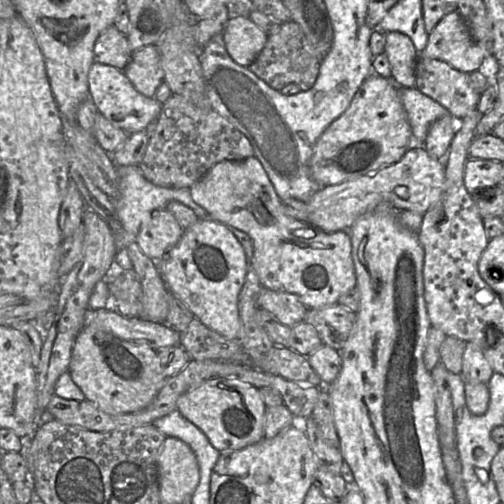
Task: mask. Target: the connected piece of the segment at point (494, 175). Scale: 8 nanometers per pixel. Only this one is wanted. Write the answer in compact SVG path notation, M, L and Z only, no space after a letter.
M469 158L464 168L464 185L469 194L477 200L486 188L499 185L503 163L487 159Z

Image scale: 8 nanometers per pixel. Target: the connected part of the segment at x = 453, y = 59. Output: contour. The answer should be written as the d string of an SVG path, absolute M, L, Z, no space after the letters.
M453 11L428 34L427 45L421 55L442 60L458 71L471 73L481 67L486 53L473 39L459 12Z

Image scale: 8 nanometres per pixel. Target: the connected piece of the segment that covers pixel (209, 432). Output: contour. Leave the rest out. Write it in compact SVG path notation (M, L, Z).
M214 377L182 394L177 410L198 427L219 452L242 449L264 437L265 404L258 388L236 378Z

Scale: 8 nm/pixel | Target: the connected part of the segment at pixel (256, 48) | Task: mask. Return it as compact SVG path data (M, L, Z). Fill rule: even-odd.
M237 16L226 23L223 39L233 61L249 67L264 48L268 36L248 16Z

